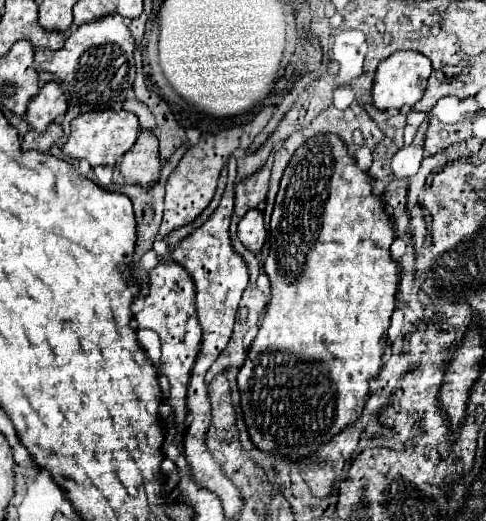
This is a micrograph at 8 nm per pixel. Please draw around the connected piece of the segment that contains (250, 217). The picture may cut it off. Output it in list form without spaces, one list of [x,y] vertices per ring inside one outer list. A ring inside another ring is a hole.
[[[254,209],[248,211],[242,221],[238,223],[238,239],[250,247],[250,251],[260,251],[264,241],[266,241],[266,225],[264,225],[264,215],[262,211]]]

